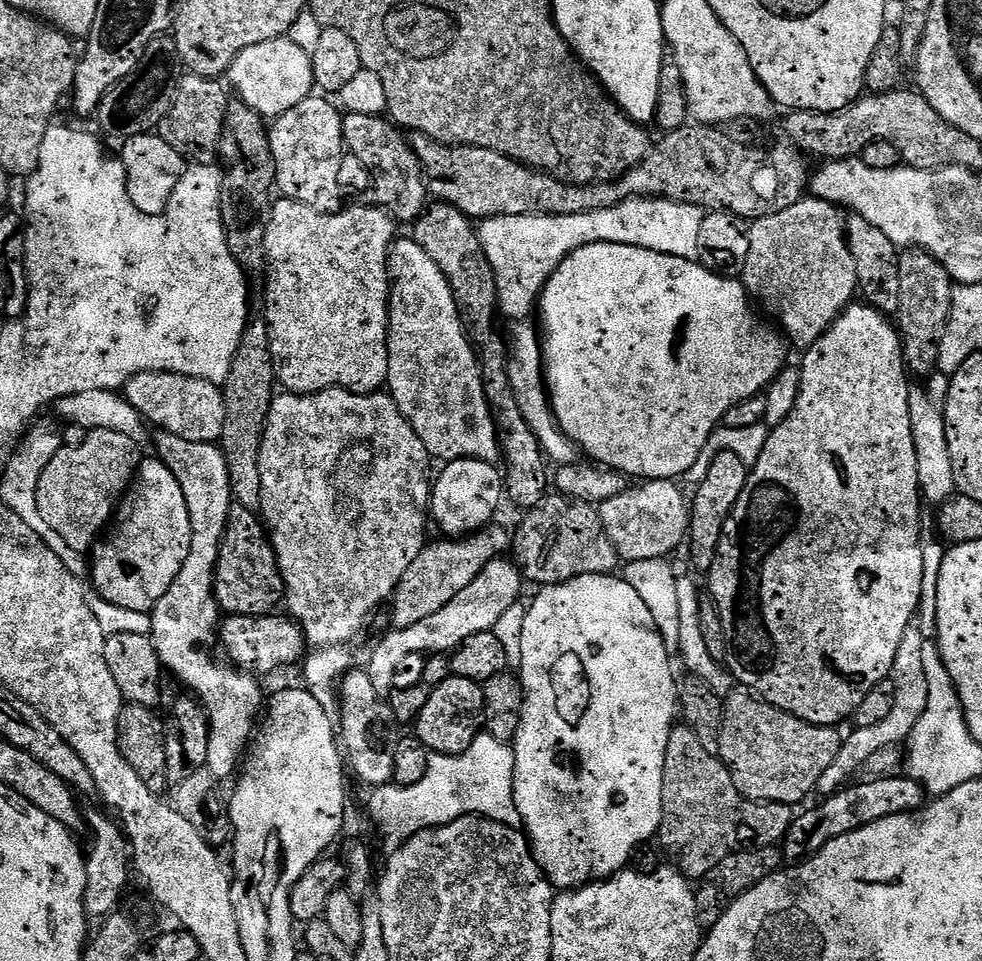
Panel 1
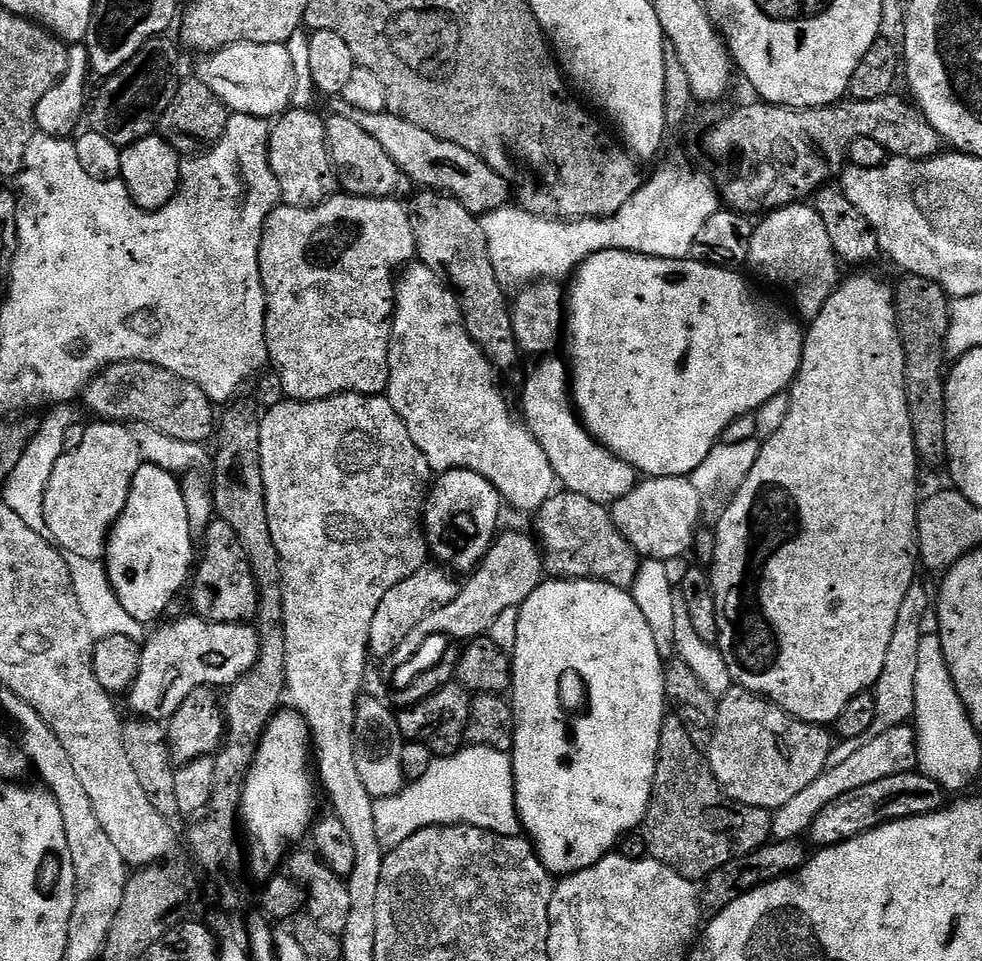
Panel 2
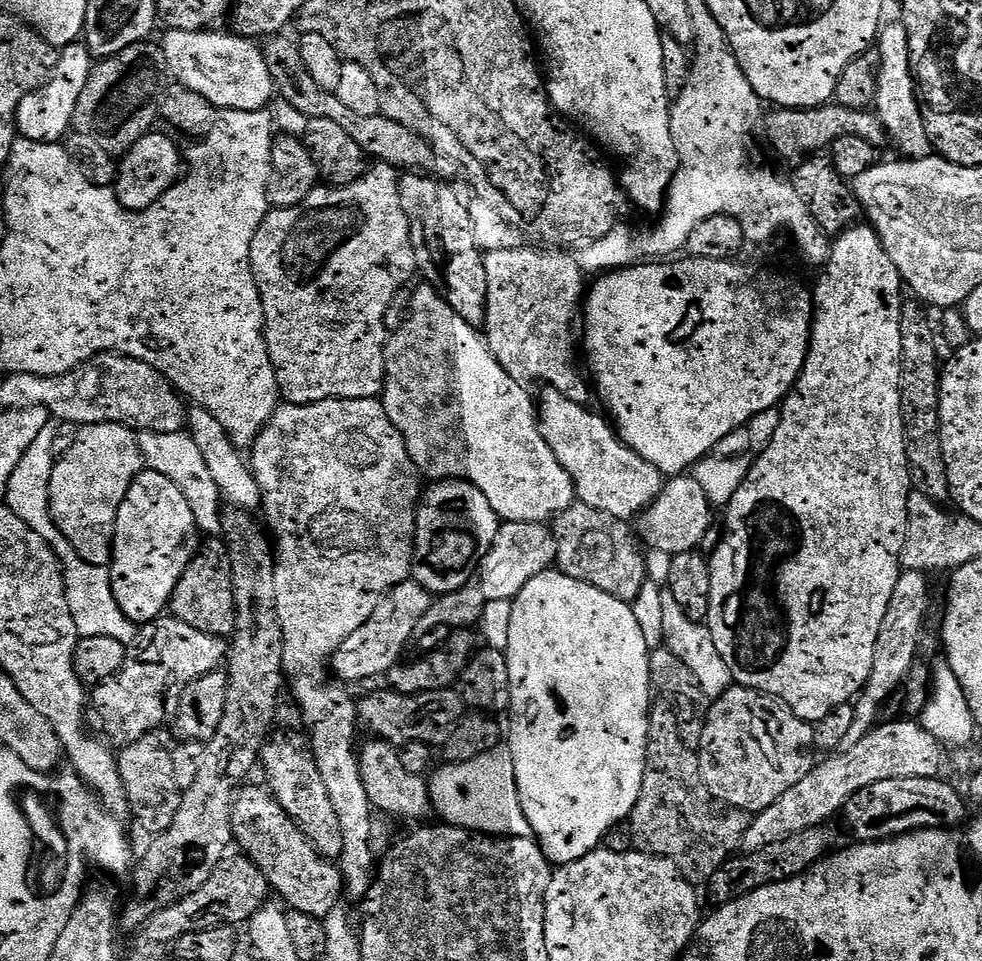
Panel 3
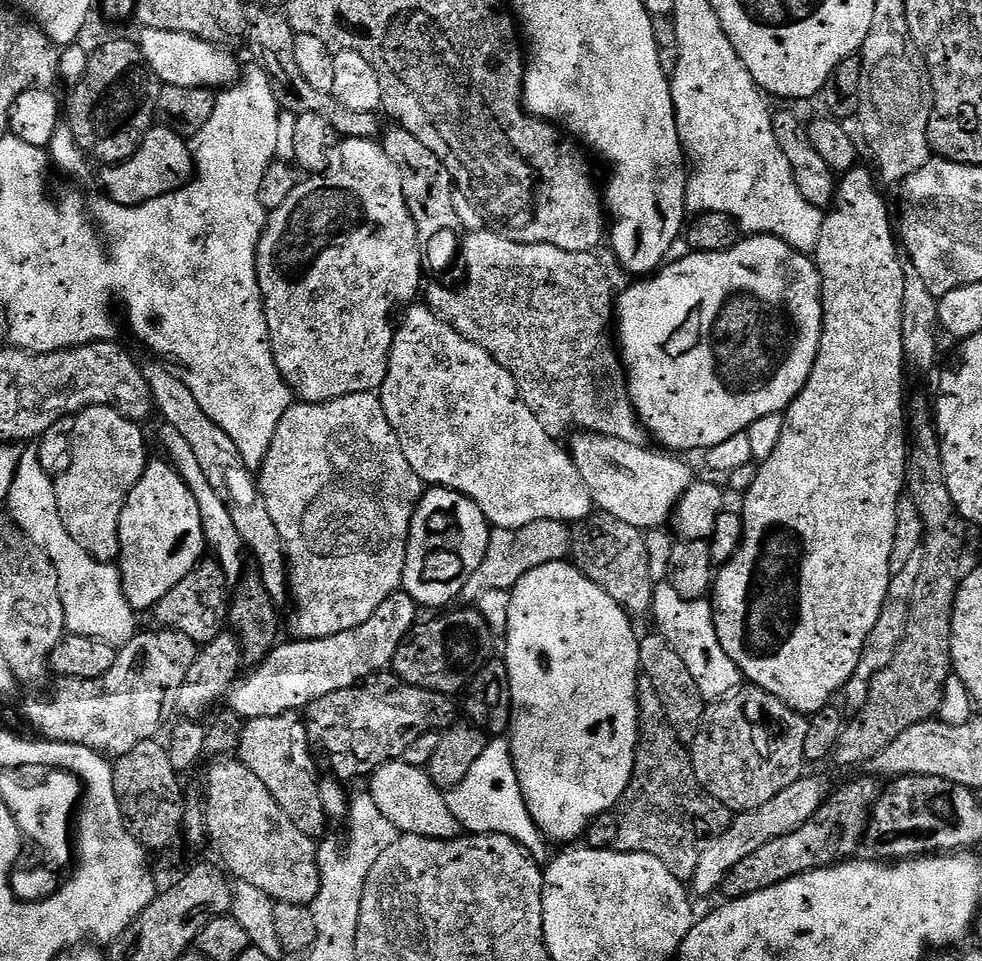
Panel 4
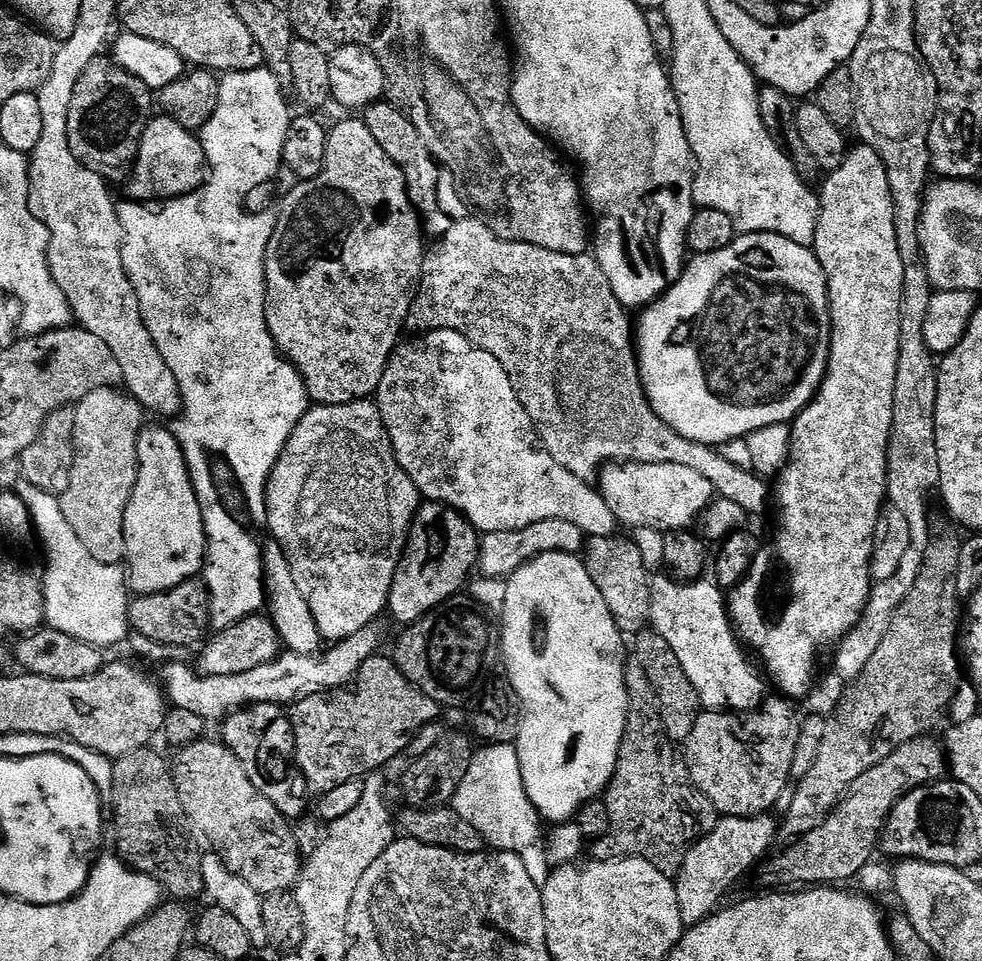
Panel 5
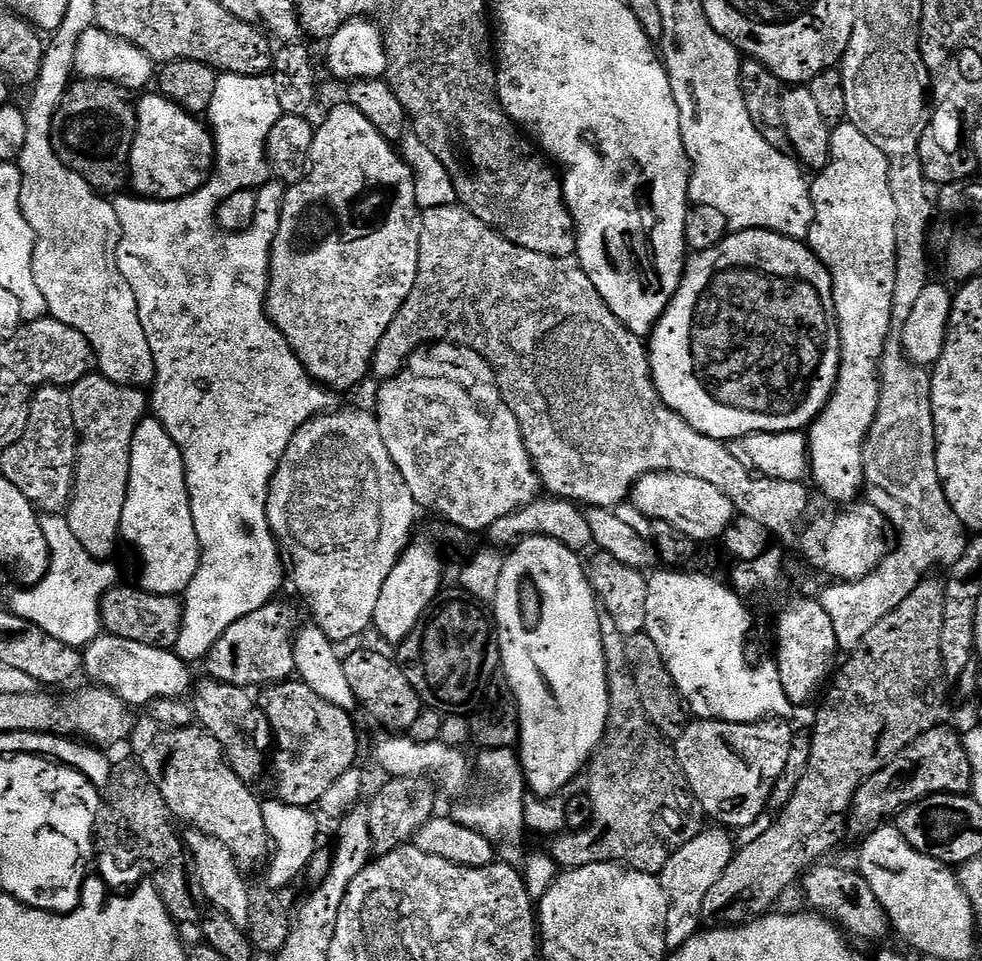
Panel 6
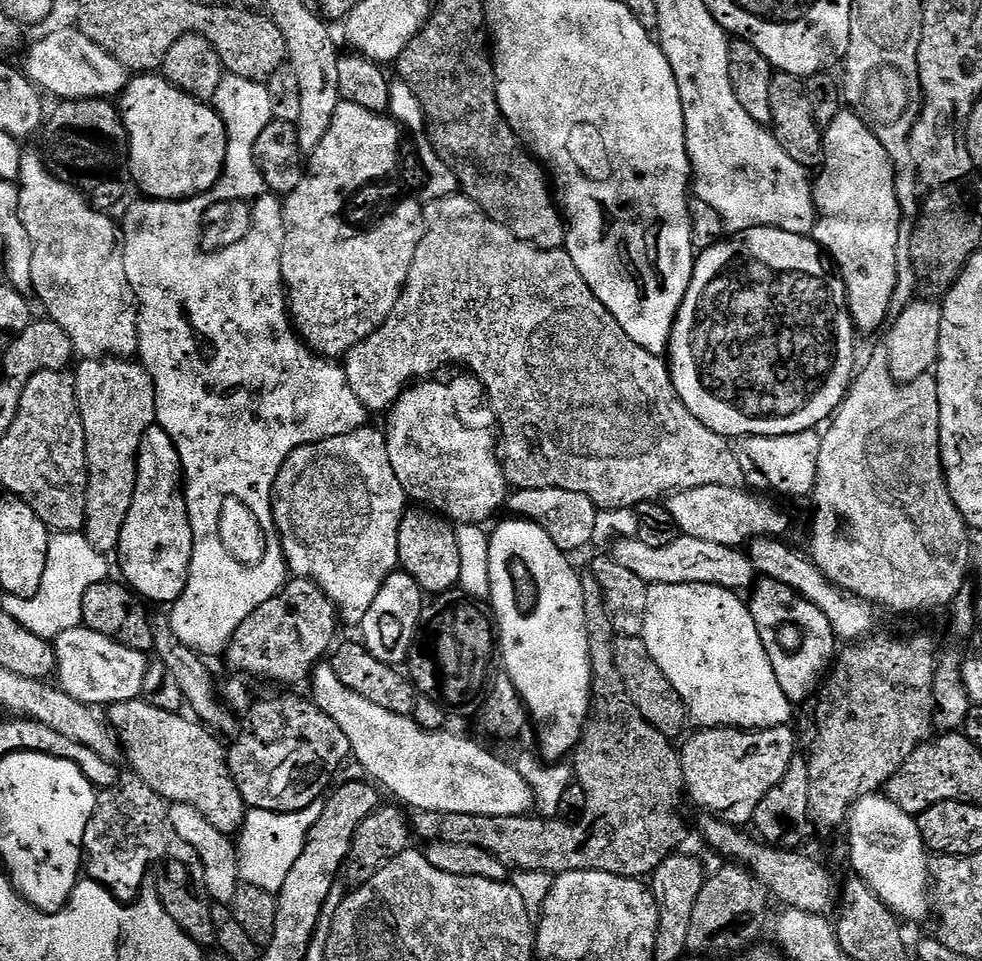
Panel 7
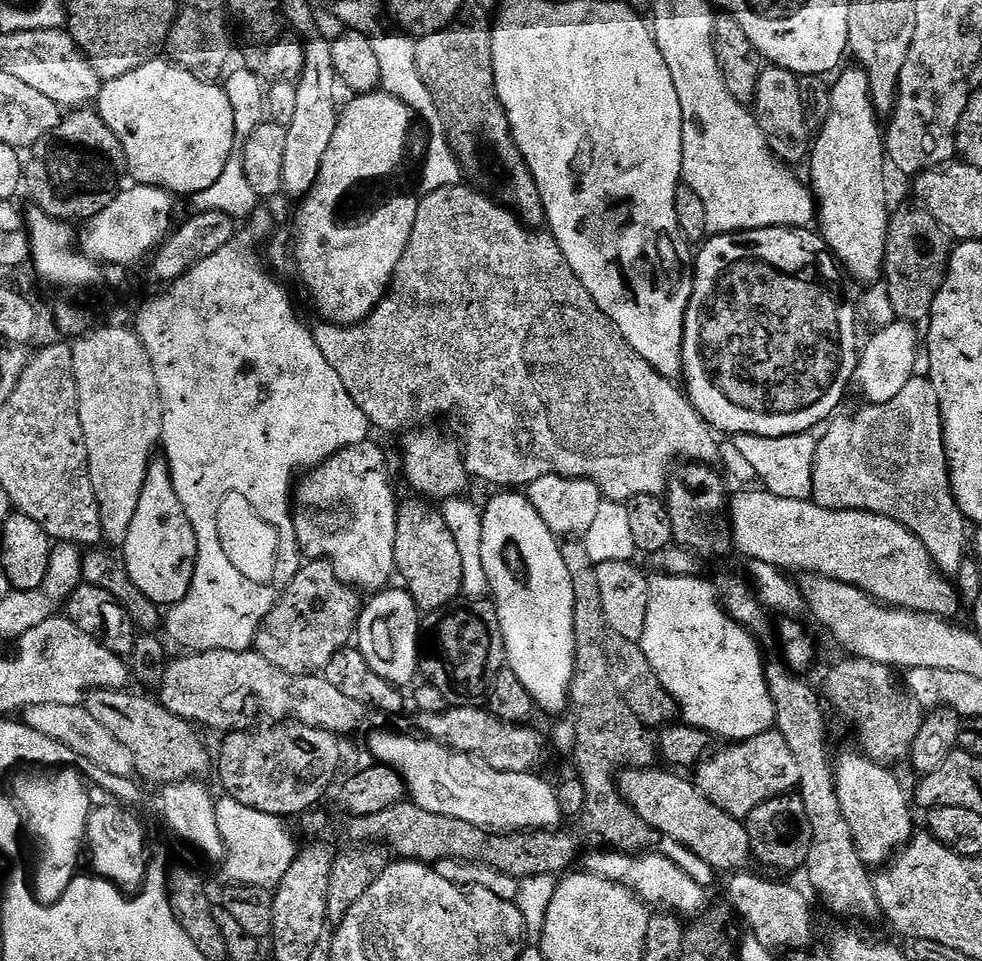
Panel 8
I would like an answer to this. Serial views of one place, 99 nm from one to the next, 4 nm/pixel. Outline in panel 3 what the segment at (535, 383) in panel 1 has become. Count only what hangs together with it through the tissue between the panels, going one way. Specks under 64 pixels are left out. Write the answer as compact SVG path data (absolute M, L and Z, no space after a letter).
M552 399L556 400L546 401L539 409L540 433L542 438L546 438L546 446L554 450L554 458L558 458L562 470L570 474L572 484L576 488L577 501L586 506L594 506L594 510L602 510L619 520L631 521L639 517L640 513L658 498L660 489L666 483L665 477L661 476L654 465L646 462L646 458L638 455L633 448L628 448L620 439L617 429L607 419L604 421L602 417L595 416L590 410L591 407L573 400Z

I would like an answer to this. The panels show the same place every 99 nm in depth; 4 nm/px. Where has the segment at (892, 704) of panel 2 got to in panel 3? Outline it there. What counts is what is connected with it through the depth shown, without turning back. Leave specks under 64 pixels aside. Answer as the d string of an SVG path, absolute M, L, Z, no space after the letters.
M901 571L898 586L894 588L894 598L886 610L878 646L874 654L874 670L868 679L867 689L860 693L854 707L857 717L876 716L880 707L899 693L904 682L917 667L916 655L920 652L920 635L924 632L924 619L928 616L928 580L923 572Z

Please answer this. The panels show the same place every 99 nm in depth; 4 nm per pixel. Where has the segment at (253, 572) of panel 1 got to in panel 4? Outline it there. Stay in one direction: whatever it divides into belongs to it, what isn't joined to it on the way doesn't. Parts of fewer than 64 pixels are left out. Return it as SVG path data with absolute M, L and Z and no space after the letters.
M201 559L196 569L186 574L186 578L182 578L182 582L178 582L178 586L174 586L174 590L170 590L170 594L166 594L166 598L156 604L154 615L160 623L157 625L161 629L184 634L198 646L218 638L226 631L229 623L230 592L229 589L224 589L224 583L226 577L215 559Z

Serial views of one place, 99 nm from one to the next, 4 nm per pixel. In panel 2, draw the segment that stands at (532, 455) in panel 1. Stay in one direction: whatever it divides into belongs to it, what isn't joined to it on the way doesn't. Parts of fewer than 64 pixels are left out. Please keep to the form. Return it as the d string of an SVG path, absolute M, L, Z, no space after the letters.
M431 190L417 191L417 196L410 203L412 229L416 239L416 256L424 264L429 264L433 273L439 274L460 301L460 313L464 315L464 329L470 338L482 350L482 354L493 365L499 366L503 360L516 360L522 356L521 349L516 346L512 329L512 314L509 297L504 297L505 285L498 278L494 266L490 262L490 250L486 246L486 234L482 230L477 213L466 210L453 196Z

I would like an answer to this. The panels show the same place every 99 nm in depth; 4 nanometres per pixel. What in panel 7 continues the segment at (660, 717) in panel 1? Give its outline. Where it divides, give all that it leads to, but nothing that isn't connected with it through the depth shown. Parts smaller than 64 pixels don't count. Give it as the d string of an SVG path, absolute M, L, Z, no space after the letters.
M507 518L496 529L491 529L488 546L490 548L490 608L494 613L494 624L498 629L498 656L504 664L503 671L507 672L518 694L524 699L524 705L528 707L531 727L536 727L536 736L540 739L538 752L545 761L560 762L565 759L575 749L580 741L580 735L584 733L584 726L588 723L589 715L592 711L592 667L590 666L590 642L586 634L586 614L584 613L584 586L582 576L572 569L569 557L559 548L532 520L522 520L519 518Z

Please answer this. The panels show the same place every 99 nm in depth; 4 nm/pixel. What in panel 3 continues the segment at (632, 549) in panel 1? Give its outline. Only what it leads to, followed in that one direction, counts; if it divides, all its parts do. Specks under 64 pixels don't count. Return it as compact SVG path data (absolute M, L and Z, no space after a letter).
M695 475L673 476L660 489L655 502L640 513L638 536L649 549L665 551L672 557L695 552L699 549L708 528L714 524L712 515L714 515L712 503L706 498L706 490L698 486Z

